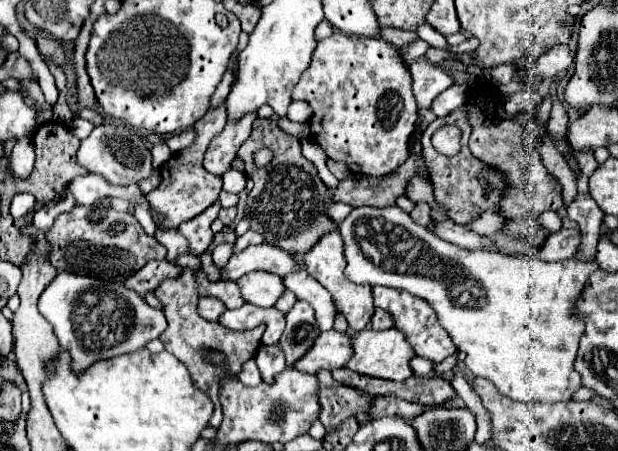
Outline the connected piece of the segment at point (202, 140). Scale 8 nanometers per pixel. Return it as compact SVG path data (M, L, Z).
M221 104L217 108L209 108L207 114L195 123L195 132L197 132L195 144L191 148L185 148L185 150L173 154L159 168L159 172L161 172L161 184L159 184L159 188L155 188L155 190L151 190L147 194L147 200L149 200L151 208L163 216L163 220L159 224L161 230L175 230L181 222L187 222L187 220L199 216L201 212L205 212L219 198L223 182L221 182L219 176L209 174L203 168L203 154L205 154L209 142L213 140L213 136L223 130L225 120L227 120L225 104Z

